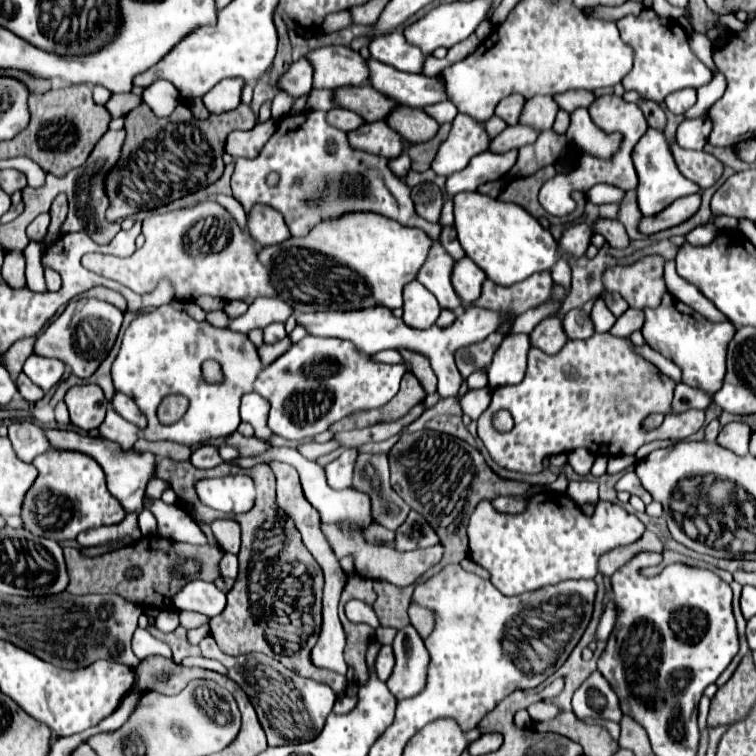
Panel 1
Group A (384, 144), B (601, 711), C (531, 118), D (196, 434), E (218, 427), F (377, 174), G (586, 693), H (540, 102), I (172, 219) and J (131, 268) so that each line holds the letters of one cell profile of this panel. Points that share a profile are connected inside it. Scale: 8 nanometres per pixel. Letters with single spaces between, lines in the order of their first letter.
A
B G
C H
D E
F
I J

